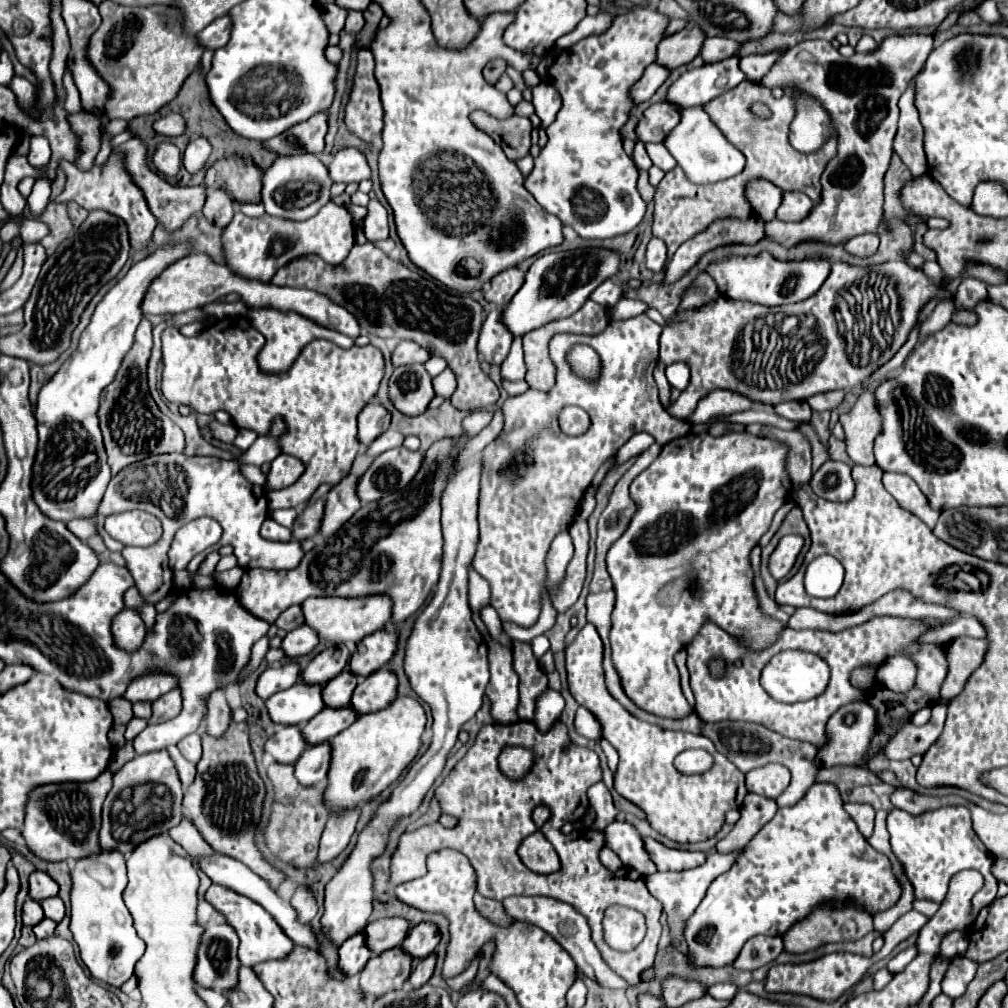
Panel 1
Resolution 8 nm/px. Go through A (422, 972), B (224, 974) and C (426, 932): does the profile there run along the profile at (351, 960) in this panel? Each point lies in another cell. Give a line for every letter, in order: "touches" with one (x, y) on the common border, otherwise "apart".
A: apart
B: apart
C: apart

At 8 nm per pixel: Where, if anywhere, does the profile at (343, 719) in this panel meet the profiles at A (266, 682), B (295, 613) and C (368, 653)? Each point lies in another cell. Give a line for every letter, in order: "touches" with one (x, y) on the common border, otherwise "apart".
A: apart
B: apart
C: apart

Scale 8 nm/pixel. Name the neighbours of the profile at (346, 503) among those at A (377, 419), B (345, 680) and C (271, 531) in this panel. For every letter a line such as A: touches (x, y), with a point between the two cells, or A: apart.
A: apart
B: apart
C: apart

